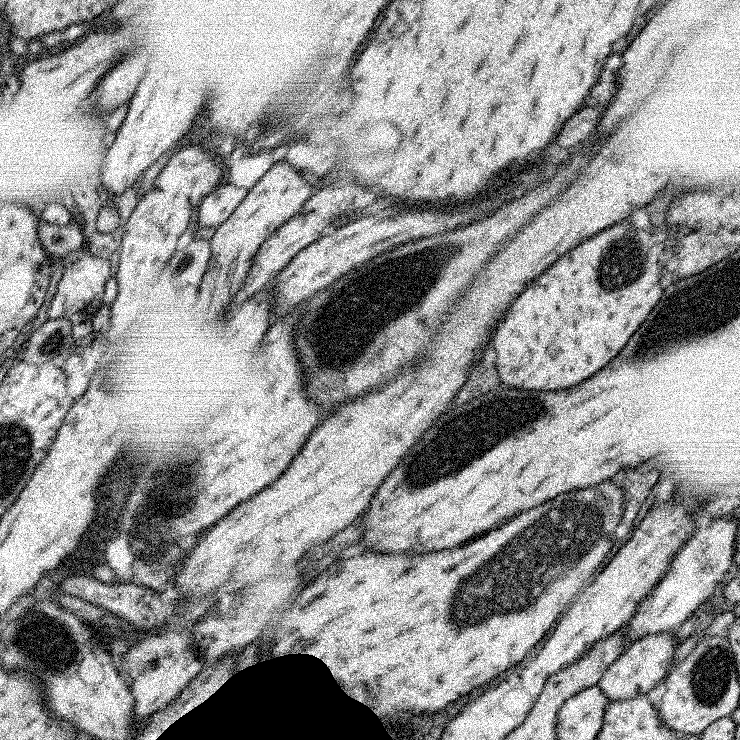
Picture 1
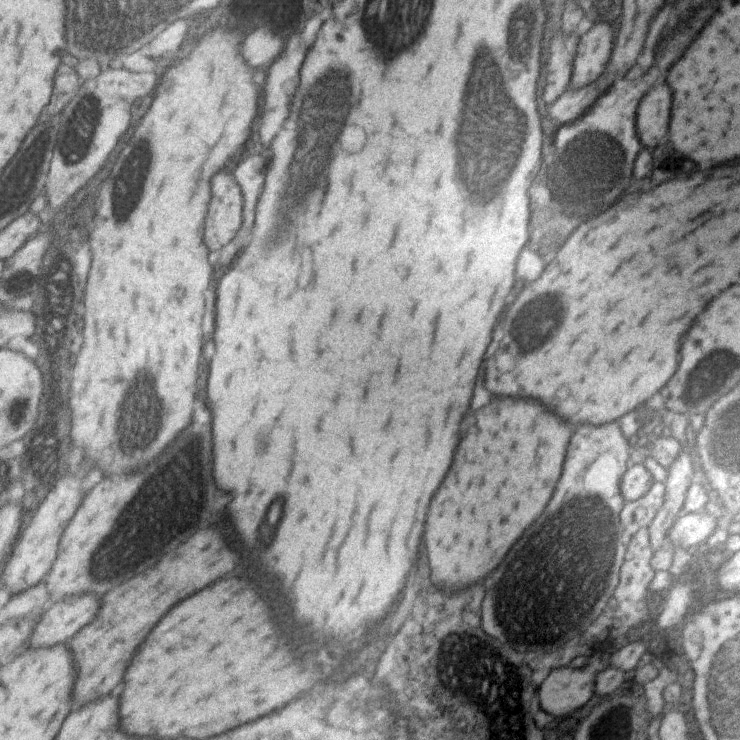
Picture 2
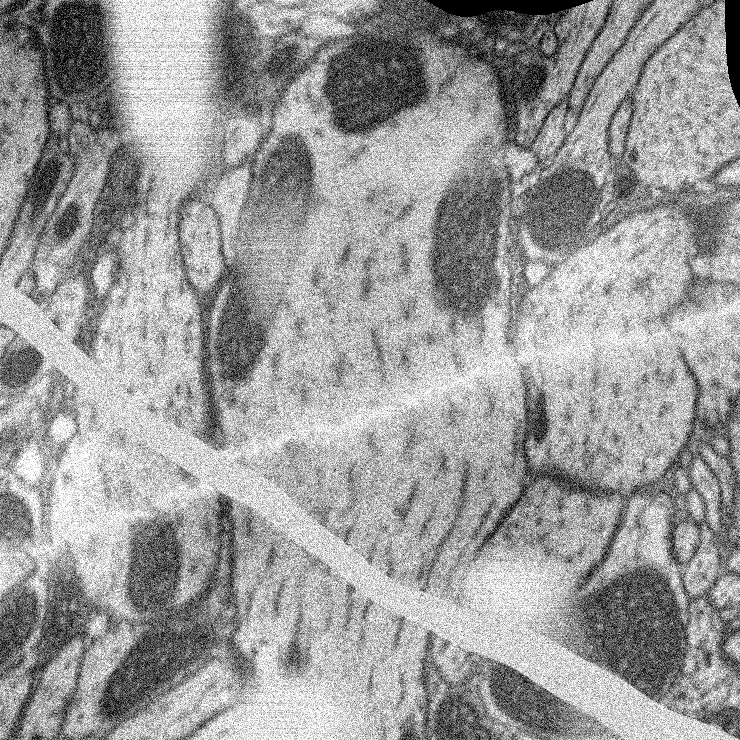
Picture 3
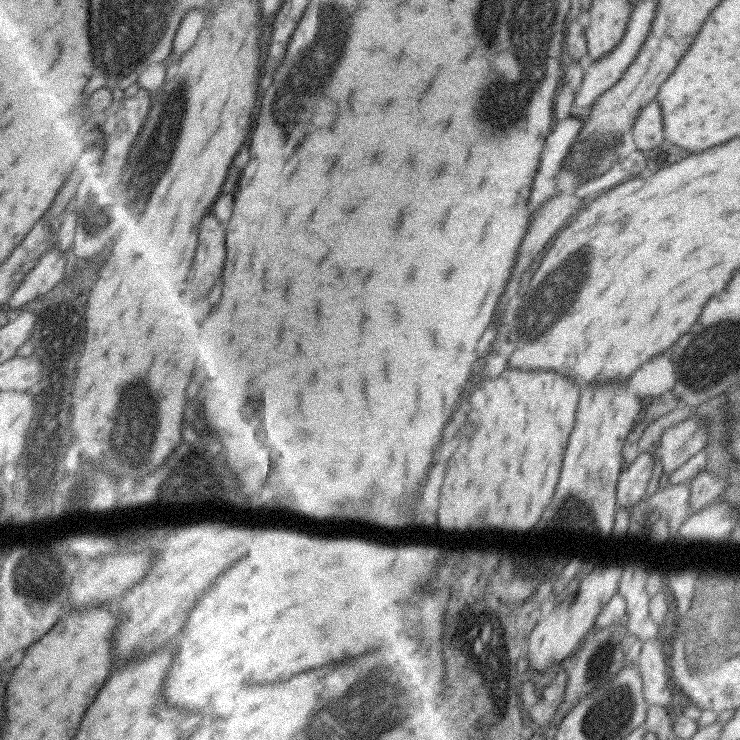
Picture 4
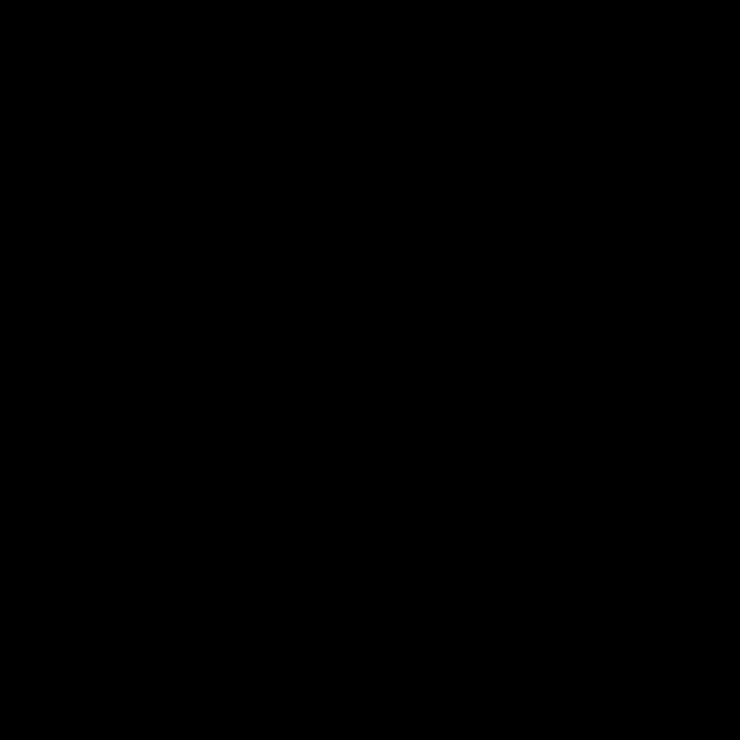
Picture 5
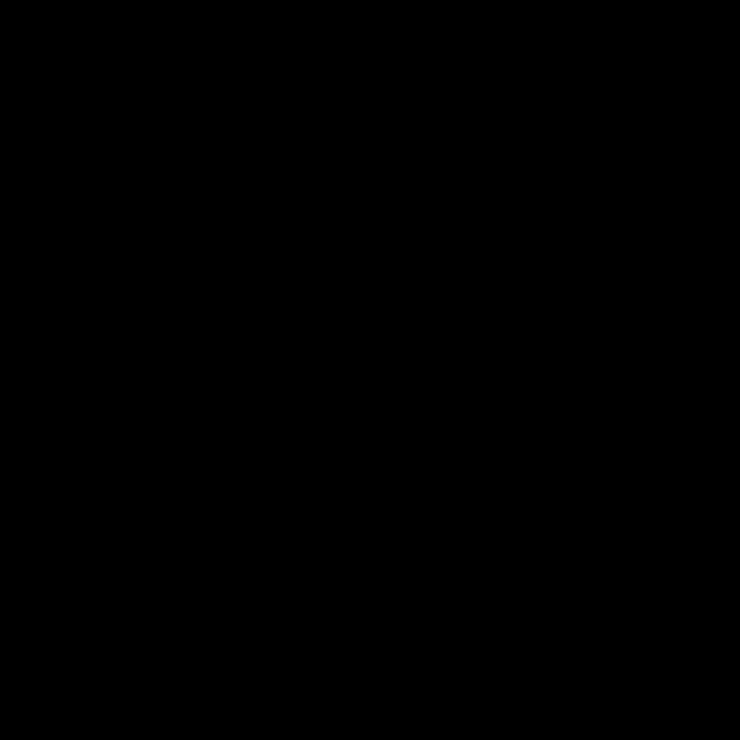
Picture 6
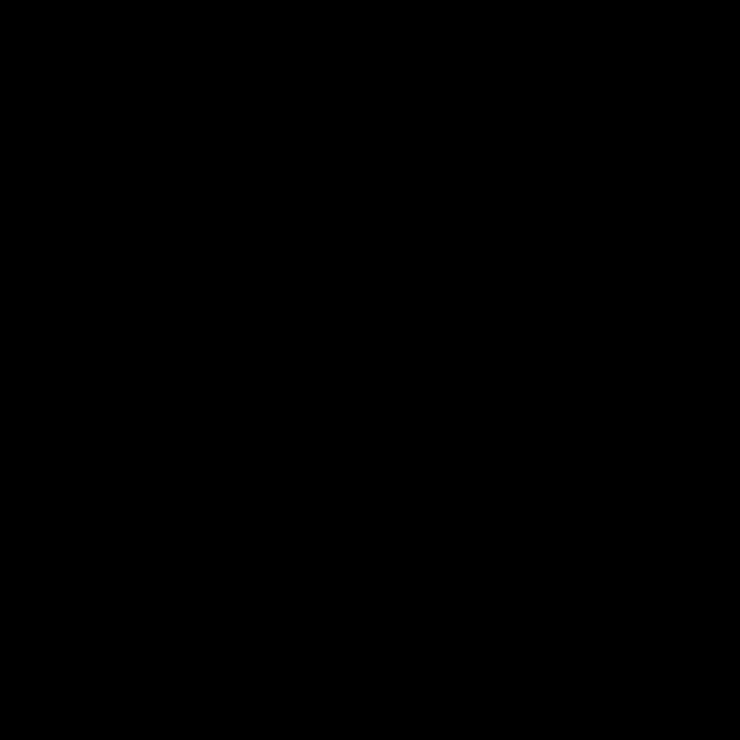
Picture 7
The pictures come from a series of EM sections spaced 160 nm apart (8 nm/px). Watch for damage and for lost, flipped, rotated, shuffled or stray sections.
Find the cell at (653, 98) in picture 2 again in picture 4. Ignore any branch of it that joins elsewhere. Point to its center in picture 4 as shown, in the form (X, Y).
(647, 131)

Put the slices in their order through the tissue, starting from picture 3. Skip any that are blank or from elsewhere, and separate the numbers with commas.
3, 2, 4, 1

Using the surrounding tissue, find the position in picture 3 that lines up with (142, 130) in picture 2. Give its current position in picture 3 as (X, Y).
(131, 174)

